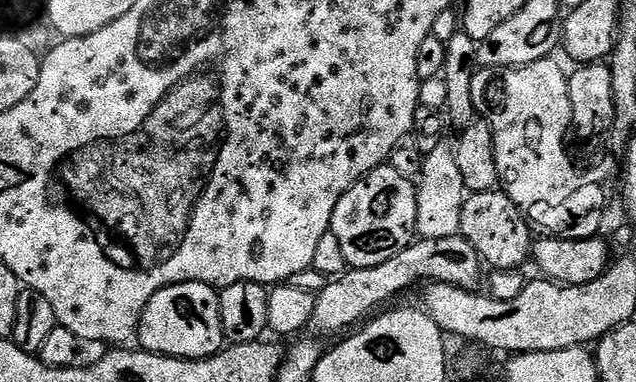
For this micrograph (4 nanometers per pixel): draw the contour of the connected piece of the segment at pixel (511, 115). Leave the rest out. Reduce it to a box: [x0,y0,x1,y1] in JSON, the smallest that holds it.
[473,57,617,238]

